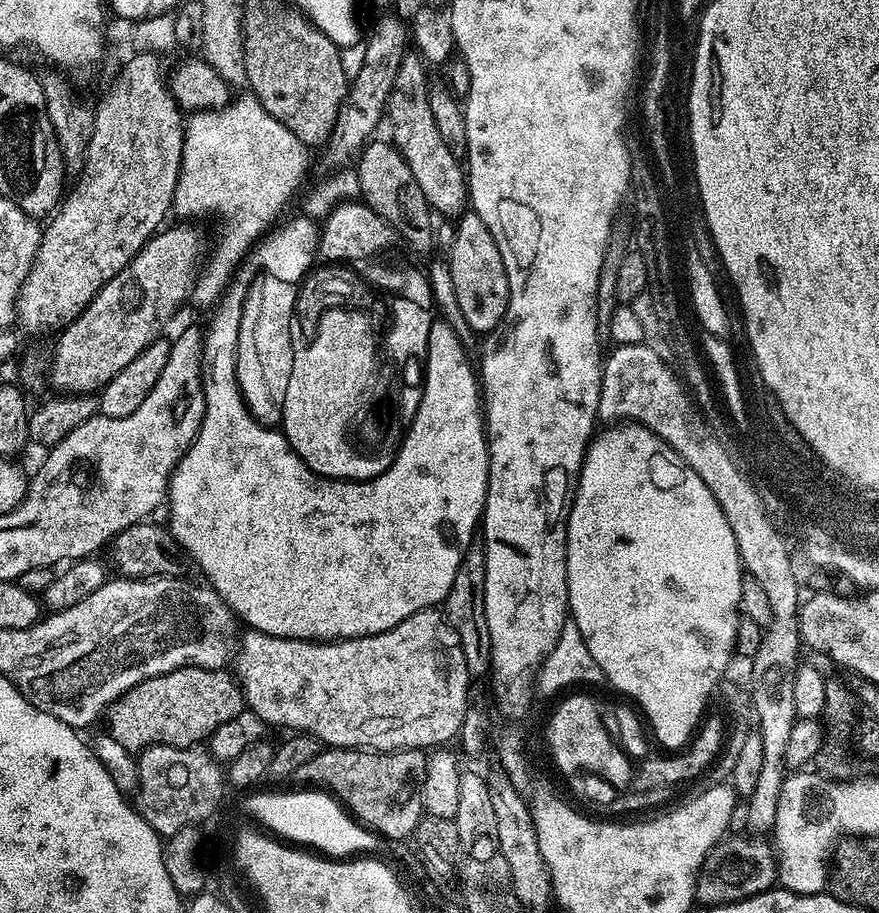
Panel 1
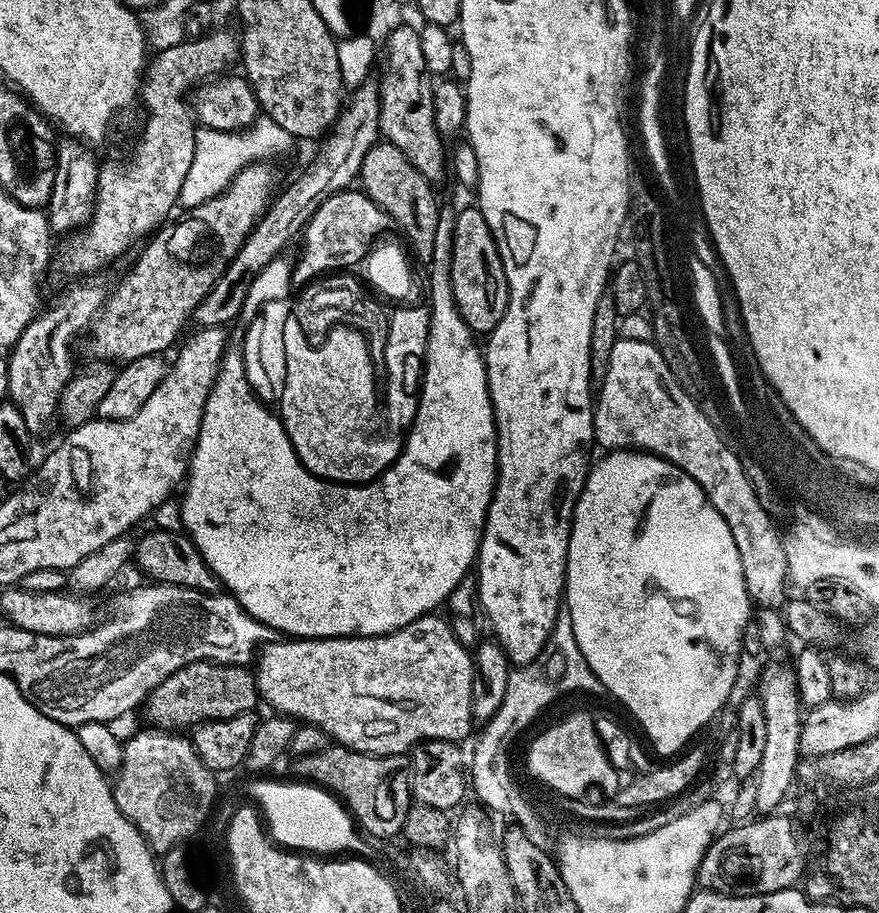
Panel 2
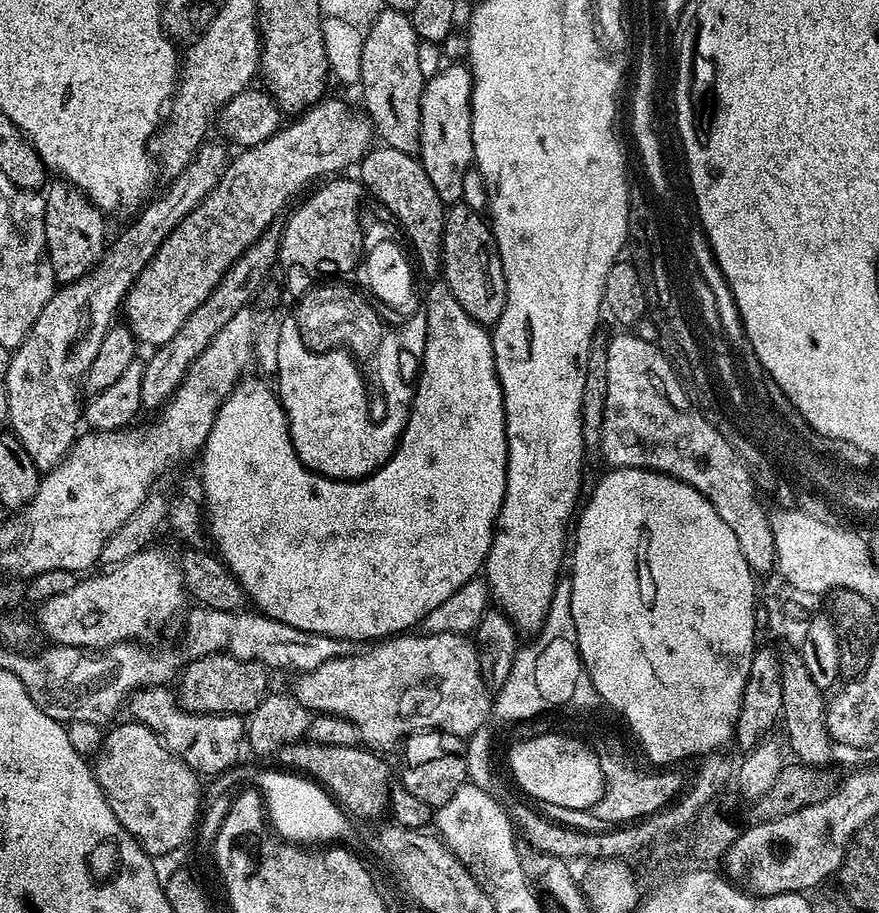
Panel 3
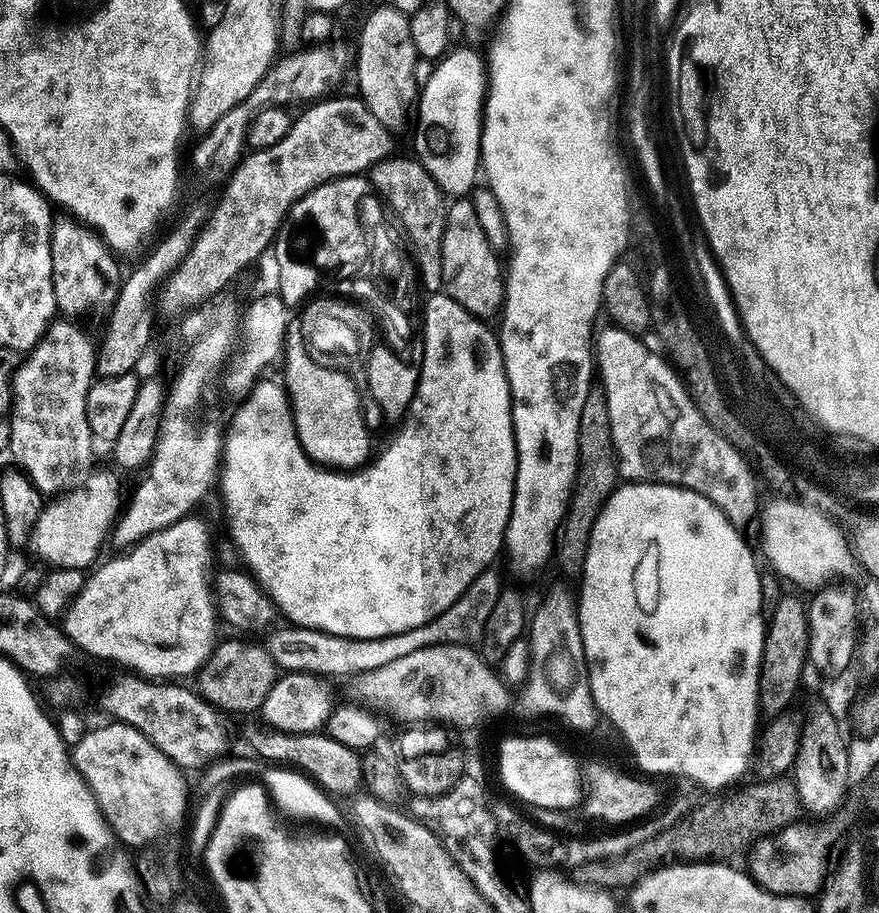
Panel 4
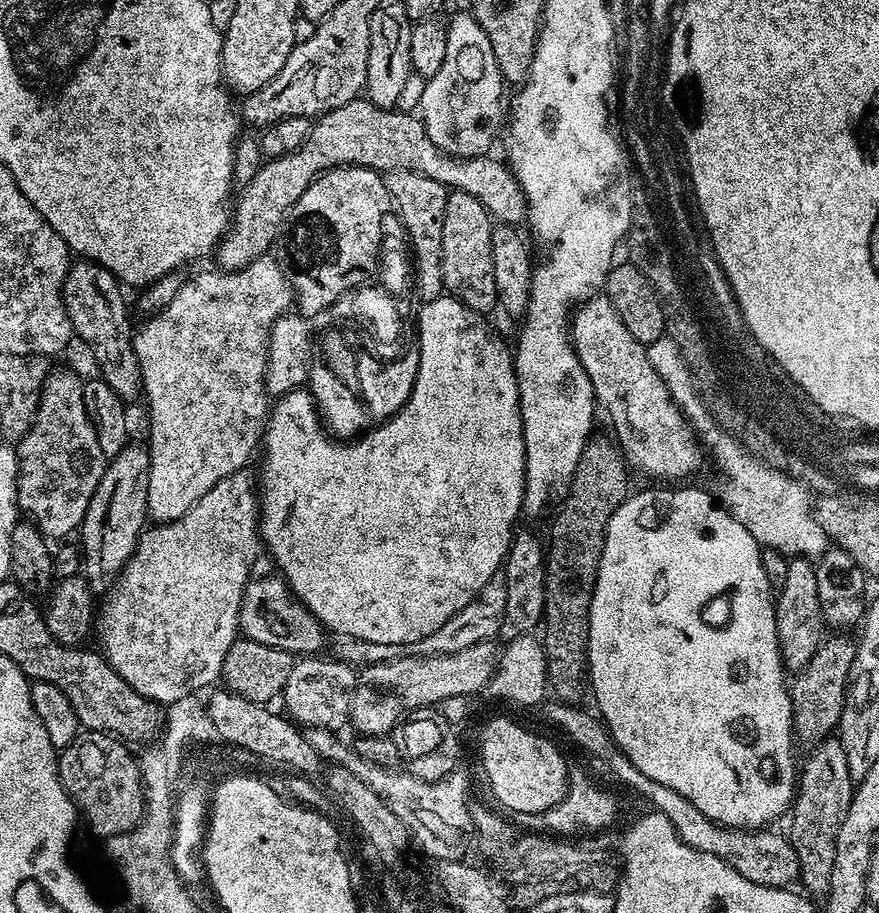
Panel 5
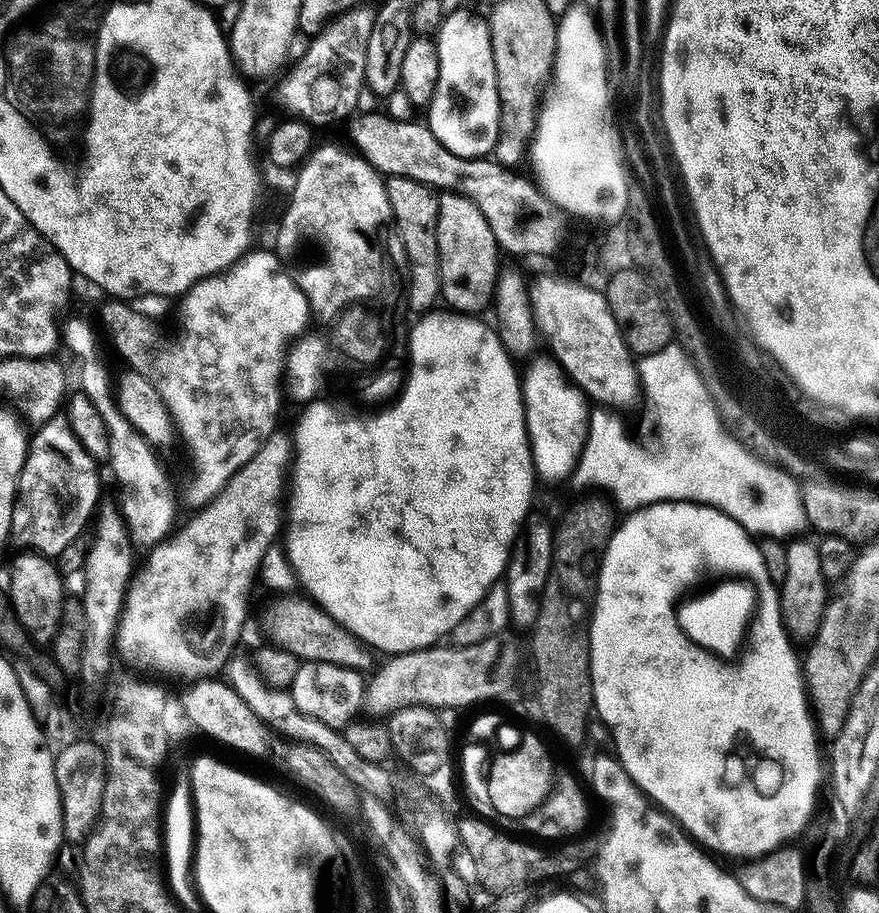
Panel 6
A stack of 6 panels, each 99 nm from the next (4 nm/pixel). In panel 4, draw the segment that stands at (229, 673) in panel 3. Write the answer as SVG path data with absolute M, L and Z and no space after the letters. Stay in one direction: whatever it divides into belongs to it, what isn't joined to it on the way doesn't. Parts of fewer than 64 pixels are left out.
M221 639L208 655L208 660L201 666L198 673L198 691L213 708L221 713L253 712L259 713L260 707L266 702L266 694L274 686L278 669L274 658L269 654L263 643L251 644L251 639Z

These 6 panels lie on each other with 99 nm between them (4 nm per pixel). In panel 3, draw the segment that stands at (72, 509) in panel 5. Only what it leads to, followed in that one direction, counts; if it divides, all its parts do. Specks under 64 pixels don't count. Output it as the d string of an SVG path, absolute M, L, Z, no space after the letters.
M169 183L161 196L157 200L149 199L139 213L141 216L113 244L111 241L107 245L99 264L91 272L72 284L57 287L50 302L46 302L42 314L38 314L34 326L28 331L27 338L11 353L6 374L7 423L11 425L11 432L20 439L22 446L26 446L26 454L30 454L41 473L59 466L64 460L64 455L72 449L78 439L76 423L79 425L82 420L80 396L82 397L84 375L86 370L90 370L90 362L94 362L94 354L98 354L98 346L102 346L102 338L108 333L109 328L113 327L115 320L112 319L121 311L124 297L132 289L132 283L152 260L165 238L199 205L198 202L192 202L186 192L174 196L174 186Z

